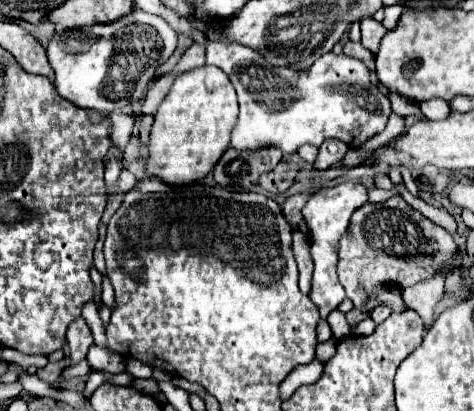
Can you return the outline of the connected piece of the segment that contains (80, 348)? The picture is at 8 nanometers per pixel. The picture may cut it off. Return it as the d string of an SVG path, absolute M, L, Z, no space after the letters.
M78 318L78 322L74 322L68 328L66 338L68 338L68 346L70 346L70 366L74 366L82 358L86 358L86 352L88 352L90 344L94 342L92 332L90 332L88 324L82 318Z

